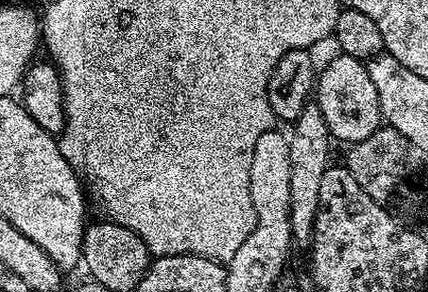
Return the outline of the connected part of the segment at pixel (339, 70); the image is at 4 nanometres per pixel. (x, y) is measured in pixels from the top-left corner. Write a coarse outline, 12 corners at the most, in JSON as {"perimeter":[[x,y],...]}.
{"perimeter":[[336,53],[314,102],[333,140],[366,141],[382,126],[365,60]]}

